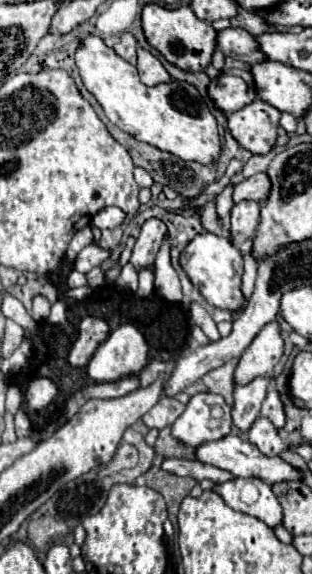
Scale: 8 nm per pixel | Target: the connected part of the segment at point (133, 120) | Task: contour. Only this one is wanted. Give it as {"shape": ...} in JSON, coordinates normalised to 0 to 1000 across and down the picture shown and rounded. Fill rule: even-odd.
{"shape":[[[301,59],[263,66],[237,91],[237,105],[276,157],[314,174],[346,209],[385,226],[583,279],[673,286],[705,272],[692,209],[622,150],[596,143],[538,143],[487,153],[462,150],[442,136],[436,115],[391,105],[359,84],[333,77],[321,63]]]}

